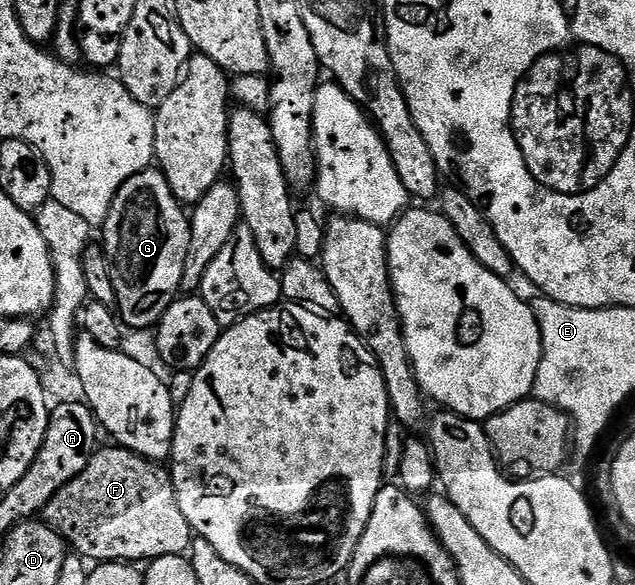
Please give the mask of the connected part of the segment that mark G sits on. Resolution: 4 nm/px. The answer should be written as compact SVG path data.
M150 168L139 172L119 188L103 227L103 247L109 258L110 276L117 296L115 309L126 327L156 327L163 312L167 312L169 305L177 301L182 293L183 268L187 268L187 256L191 248L189 219L186 207L173 195L160 169Z

